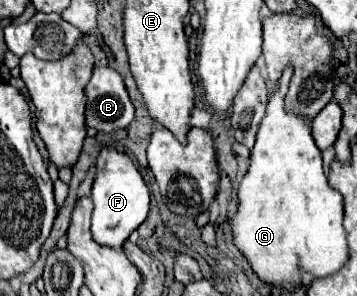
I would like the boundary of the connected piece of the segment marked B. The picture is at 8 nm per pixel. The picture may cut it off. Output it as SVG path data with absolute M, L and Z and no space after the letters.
M96 67L86 85L86 125L98 133L128 129L134 121L134 105L118 71Z

